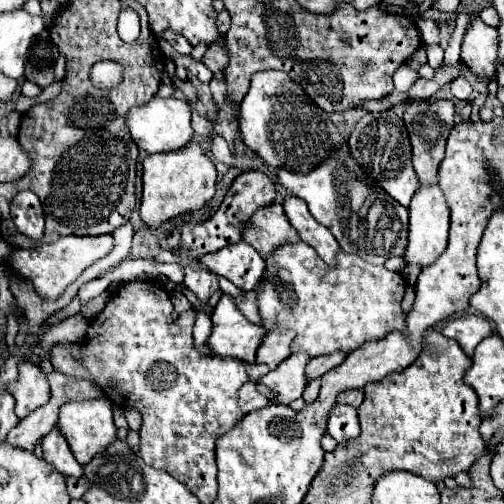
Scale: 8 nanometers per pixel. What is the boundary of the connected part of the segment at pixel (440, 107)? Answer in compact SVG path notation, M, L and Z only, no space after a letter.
M413 101L409 103L403 121L407 125L411 147L413 147L413 169L419 179L419 183L425 185L437 185L437 169L445 155L445 141L453 129L453 117L455 117L455 105L451 101Z

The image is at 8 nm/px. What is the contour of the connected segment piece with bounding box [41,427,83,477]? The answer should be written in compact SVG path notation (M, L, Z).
M53 427L41 439L41 447L43 447L43 459L47 463L51 463L61 475L65 475L65 477L81 477L83 475L83 467L73 457L65 437L61 435L61 431L57 427Z

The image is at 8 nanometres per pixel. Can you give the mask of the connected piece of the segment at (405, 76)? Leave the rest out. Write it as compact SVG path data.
M407 64L402 65L393 76L395 90L398 92L408 91L418 78L419 74L417 71L410 68Z

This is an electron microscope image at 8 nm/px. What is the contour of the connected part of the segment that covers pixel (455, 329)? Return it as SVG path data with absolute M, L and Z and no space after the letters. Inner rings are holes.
M467 313L457 319L447 321L441 333L449 339L455 339L461 345L461 349L471 357L477 343L481 343L485 337L491 335L491 325L487 319Z

